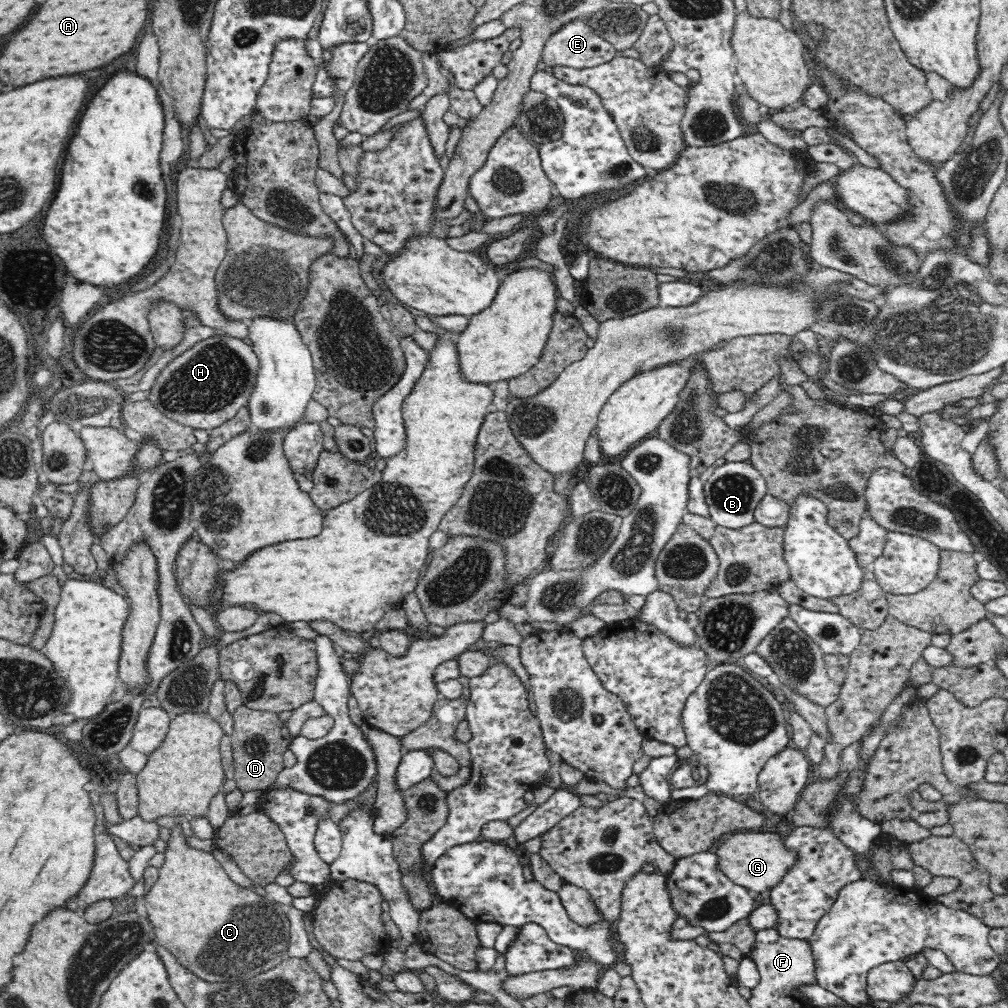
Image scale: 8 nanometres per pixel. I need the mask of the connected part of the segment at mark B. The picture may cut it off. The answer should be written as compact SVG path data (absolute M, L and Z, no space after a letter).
M728 462L714 469L704 485L705 499L710 509L711 520L716 525L740 530L755 522L758 503L767 495L767 482L762 473L752 465L741 462Z

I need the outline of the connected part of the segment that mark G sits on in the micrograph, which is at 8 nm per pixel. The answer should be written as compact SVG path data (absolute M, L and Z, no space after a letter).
M739 831L722 836L711 852L718 857L716 867L720 869L734 884L756 892L776 886L788 868L794 864L796 855L784 847L778 833L771 831L748 832Z

